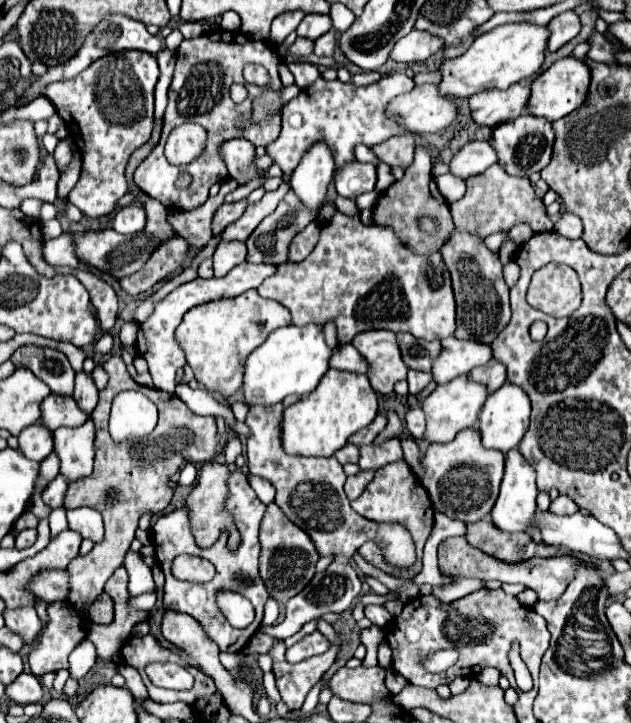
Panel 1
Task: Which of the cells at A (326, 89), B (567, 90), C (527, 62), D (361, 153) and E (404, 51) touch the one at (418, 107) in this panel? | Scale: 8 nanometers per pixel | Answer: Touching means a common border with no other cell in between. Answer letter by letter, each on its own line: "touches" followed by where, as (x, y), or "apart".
A: touches (393, 116)
B: apart
C: touches (444, 95)
D: apart
E: apart

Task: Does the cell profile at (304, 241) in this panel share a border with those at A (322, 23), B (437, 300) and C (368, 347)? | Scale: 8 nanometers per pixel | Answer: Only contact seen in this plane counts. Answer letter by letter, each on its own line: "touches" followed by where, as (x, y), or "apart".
A: apart
B: touches (311, 251)
C: apart

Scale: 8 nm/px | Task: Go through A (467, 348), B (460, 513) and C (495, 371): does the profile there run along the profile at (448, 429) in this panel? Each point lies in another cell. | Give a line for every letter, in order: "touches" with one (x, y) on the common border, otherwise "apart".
A: touches (453, 379)
B: touches (454, 438)
C: touches (479, 382)

